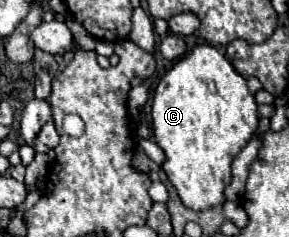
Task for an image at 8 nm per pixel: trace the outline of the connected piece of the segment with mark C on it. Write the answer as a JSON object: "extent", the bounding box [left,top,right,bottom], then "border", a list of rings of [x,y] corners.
{"extent":[152,44,256,210],"border":[[[198,44],[164,74],[156,88],[152,128],[156,144],[166,154],[162,168],[176,186],[180,200],[192,210],[206,210],[224,202],[224,188],[230,184],[230,164],[254,136],[256,126],[256,100],[248,92],[246,80],[234,70],[230,60],[210,44]]]}

